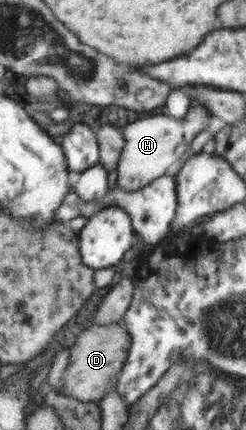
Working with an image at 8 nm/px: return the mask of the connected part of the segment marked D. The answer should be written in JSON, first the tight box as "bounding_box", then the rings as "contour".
{"bounding_box":[61,321,132,403],"contour":[[[123,321],[107,326],[84,327],[69,350],[69,363],[61,379],[64,395],[79,401],[99,403],[123,374],[132,347],[131,340],[132,335]]]}

